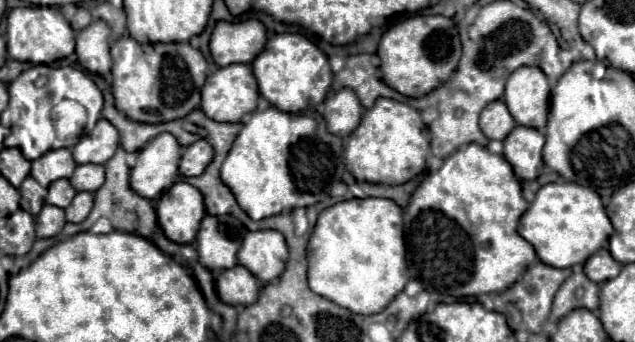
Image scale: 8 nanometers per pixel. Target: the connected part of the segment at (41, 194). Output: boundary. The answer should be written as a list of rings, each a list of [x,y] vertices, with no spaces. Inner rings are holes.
[[[28,176],[22,186],[18,188],[20,194],[22,194],[22,200],[20,200],[20,208],[30,212],[32,216],[36,216],[40,212],[40,208],[44,206],[44,198],[46,198],[46,188],[40,186],[32,176]]]

